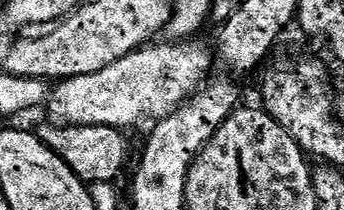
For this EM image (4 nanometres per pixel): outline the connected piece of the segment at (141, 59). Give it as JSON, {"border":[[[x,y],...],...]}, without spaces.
{"border":[[[198,39],[158,44],[151,43],[136,49],[95,73],[65,78],[55,93],[53,90],[52,97],[62,102],[49,102],[51,115],[62,117],[61,124],[66,127],[99,125],[121,130],[145,117],[161,119],[172,115],[199,91],[200,83],[210,69],[212,53]]]}

